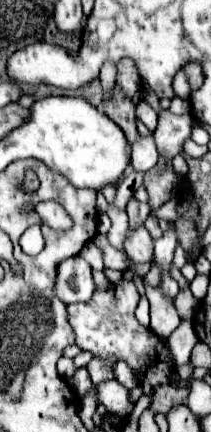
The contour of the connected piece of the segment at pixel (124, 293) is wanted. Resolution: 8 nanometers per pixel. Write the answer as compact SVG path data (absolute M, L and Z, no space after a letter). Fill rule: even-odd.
M121 280L115 286L109 284L107 290L95 290L93 298L83 304L71 304L67 306L69 312L69 324L75 332L75 344L81 350L91 352L93 356L99 356L103 360L115 358L115 360L125 360L129 368L135 372L139 378L139 384L143 388L143 394L151 398L149 410L153 414L167 414L171 406L185 404L189 396L189 388L177 388L171 382L173 368L157 368L157 366L173 366L171 352L167 344L159 338L153 336L153 332L145 326L141 326L135 318L135 308L139 304L139 292L133 284L133 280Z

